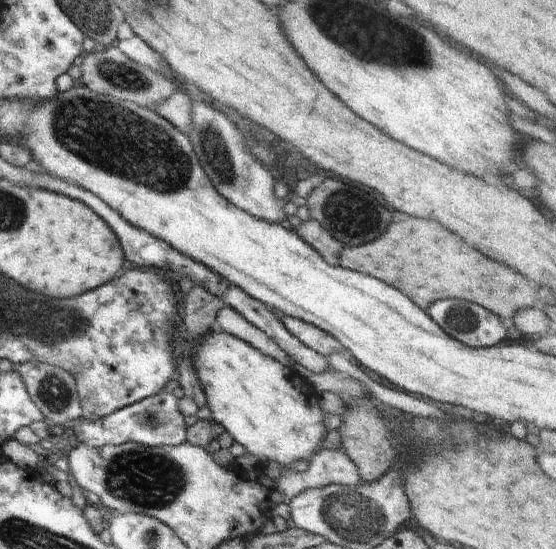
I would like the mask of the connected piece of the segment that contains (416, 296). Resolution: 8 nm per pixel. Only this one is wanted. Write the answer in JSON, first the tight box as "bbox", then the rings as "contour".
{"bbox":[339,217,539,320],"contour":[[[407,217],[401,221],[393,221],[387,233],[383,233],[379,239],[359,246],[344,246],[339,255],[339,266],[384,281],[405,293],[422,310],[426,310],[427,305],[437,299],[457,297],[465,301],[465,291],[473,291],[473,303],[485,307],[502,320],[503,305],[505,319],[512,319],[519,308],[537,306],[533,303],[539,301],[539,287],[527,281],[519,271],[491,261],[475,247],[459,239],[455,233],[445,229],[441,223],[429,219]]]}

